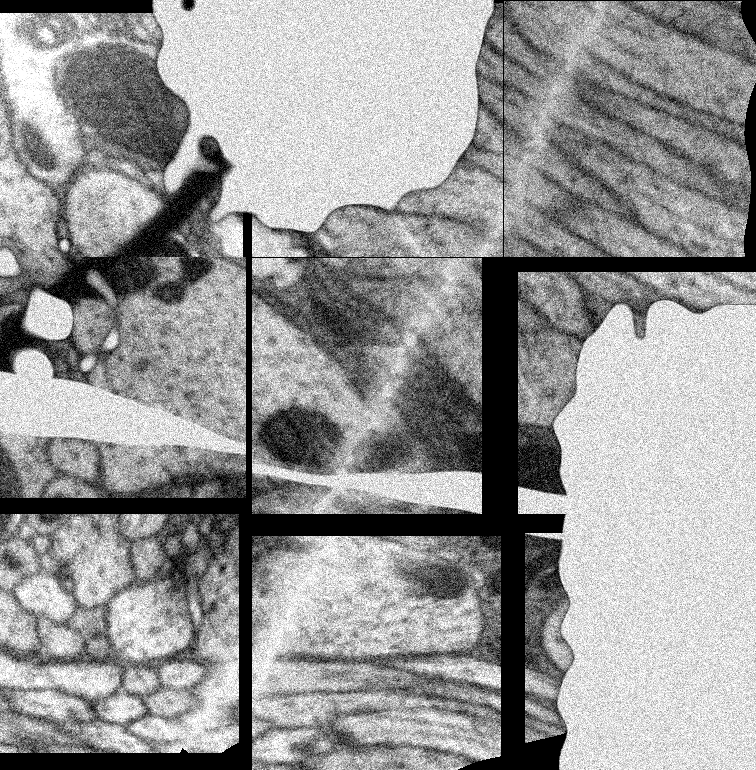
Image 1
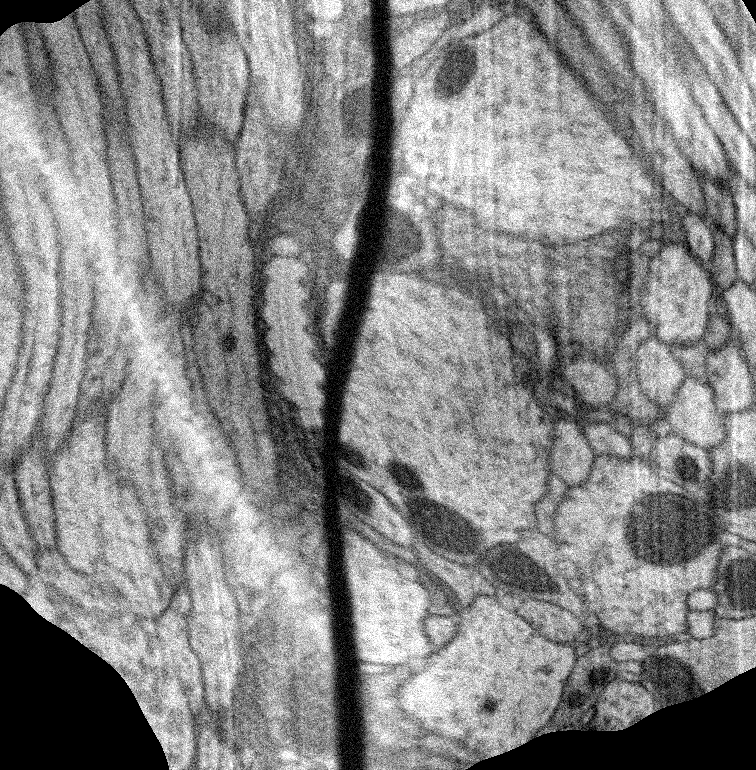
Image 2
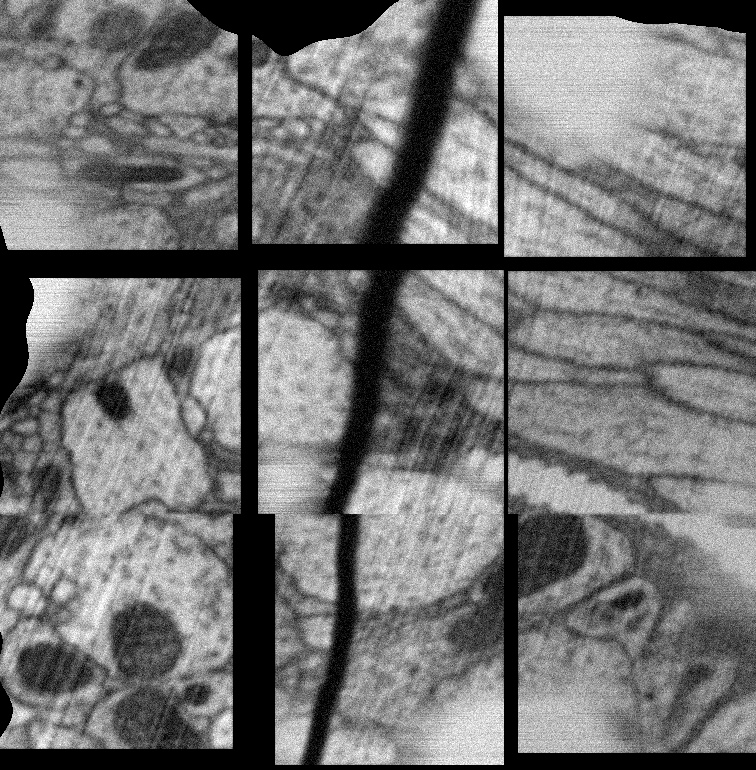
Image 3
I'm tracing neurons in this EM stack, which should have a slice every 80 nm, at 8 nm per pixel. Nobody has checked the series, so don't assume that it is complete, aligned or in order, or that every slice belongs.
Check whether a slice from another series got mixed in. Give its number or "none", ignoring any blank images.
none

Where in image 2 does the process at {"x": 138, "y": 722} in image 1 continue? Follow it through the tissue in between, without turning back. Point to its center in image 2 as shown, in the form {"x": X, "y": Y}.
{"x": 751, "y": 215}

